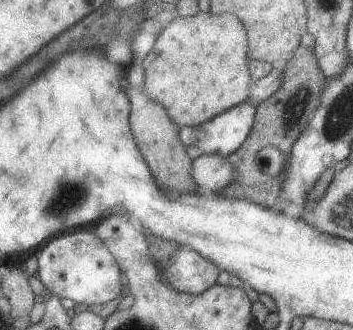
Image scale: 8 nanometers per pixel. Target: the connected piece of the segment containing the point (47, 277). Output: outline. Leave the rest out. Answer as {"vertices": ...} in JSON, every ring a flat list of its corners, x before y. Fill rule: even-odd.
{"vertices":[[78,229,68,231,53,238,39,253,40,268,38,277,46,286,48,295,58,294,60,297,66,297,74,300,76,303,86,303,90,308,105,306,124,292,126,289,126,273,124,273,120,262,112,253,112,250,106,245,106,242,97,234,96,230]]}

